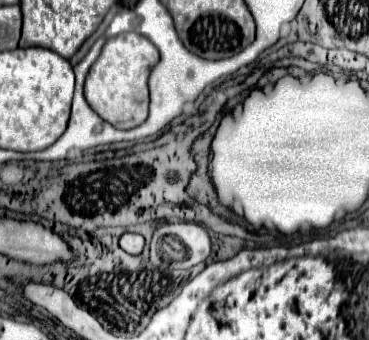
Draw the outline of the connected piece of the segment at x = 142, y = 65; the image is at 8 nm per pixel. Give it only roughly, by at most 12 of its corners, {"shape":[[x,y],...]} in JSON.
{"shape":[[106,40],[84,82],[90,108],[120,130],[148,116],[156,46]]}

